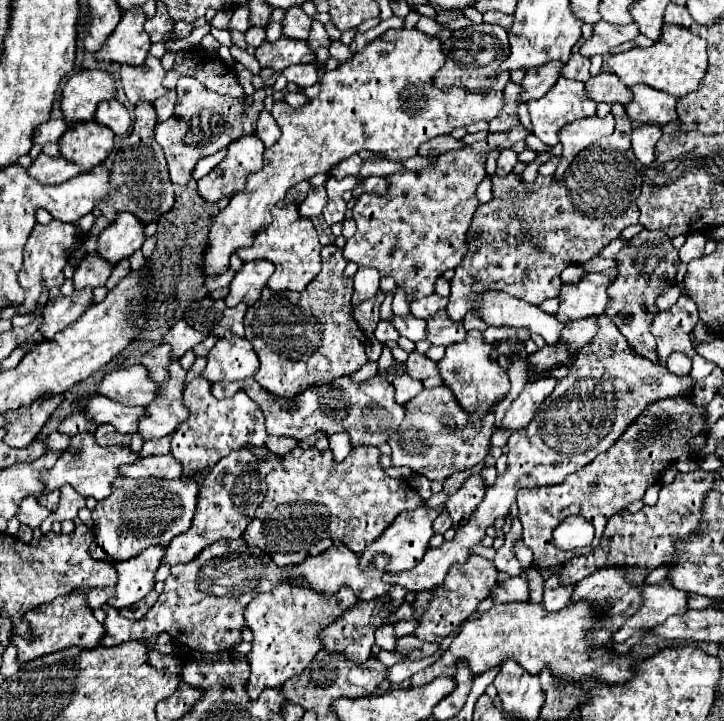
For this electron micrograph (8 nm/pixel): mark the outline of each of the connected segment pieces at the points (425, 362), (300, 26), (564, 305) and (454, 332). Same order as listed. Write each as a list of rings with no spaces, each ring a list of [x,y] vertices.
[[[417,351],[409,353],[409,359],[405,361],[407,365],[407,373],[413,379],[427,379],[427,377],[437,377],[439,375],[439,365],[435,361],[431,361],[427,355],[421,355]]]
[[[297,5],[287,9],[287,15],[283,19],[283,35],[291,39],[307,39],[311,31],[311,17]]]
[[[615,271],[585,273],[577,285],[563,285],[561,307],[555,313],[561,321],[575,321],[591,315],[603,315],[607,307],[607,289],[615,281]]]
[[[441,309],[437,311],[433,317],[427,319],[427,339],[433,345],[449,345],[449,343],[457,343],[463,341],[467,335],[463,321],[451,321],[451,317],[447,317],[447,311]]]

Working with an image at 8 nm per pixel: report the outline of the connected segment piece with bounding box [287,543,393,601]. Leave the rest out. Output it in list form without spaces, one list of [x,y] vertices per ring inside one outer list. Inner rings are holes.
[[[333,545],[329,547],[327,551],[323,551],[321,555],[317,557],[307,557],[303,563],[295,565],[287,575],[291,573],[299,573],[305,577],[305,587],[311,587],[319,593],[327,593],[327,595],[333,595],[339,591],[339,587],[347,585],[355,591],[357,599],[373,599],[373,597],[381,597],[383,593],[387,593],[393,585],[387,585],[383,583],[383,569],[387,567],[387,555],[383,553],[383,557],[375,557],[375,561],[371,561],[371,565],[367,569],[359,569],[359,557],[361,553],[355,553],[353,549],[349,549],[347,545]]]

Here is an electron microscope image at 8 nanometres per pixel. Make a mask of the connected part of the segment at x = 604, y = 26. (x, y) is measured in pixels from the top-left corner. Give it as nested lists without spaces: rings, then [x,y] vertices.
[[[599,21],[593,27],[593,35],[581,45],[581,55],[593,57],[593,55],[605,55],[611,47],[617,47],[621,43],[633,41],[639,35],[639,27],[635,23],[617,27],[607,21]]]

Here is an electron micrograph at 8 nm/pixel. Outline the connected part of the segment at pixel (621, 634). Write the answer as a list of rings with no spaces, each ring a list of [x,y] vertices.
[[[663,579],[655,585],[645,585],[643,589],[643,607],[639,613],[627,619],[627,623],[615,631],[613,641],[623,643],[625,639],[633,637],[641,629],[655,629],[655,625],[661,625],[667,617],[687,613],[689,611],[689,593],[675,589],[671,581]]]

